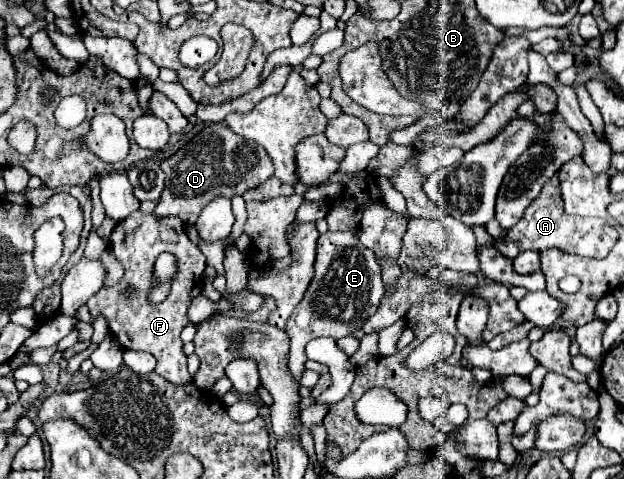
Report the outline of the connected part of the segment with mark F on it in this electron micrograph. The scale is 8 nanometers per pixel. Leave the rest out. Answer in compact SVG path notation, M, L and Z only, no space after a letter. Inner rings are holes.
M132 213L128 219L120 221L114 227L110 235L110 249L124 265L124 277L118 285L110 289L100 289L88 301L88 309L92 317L102 313L108 321L110 333L118 339L118 343L124 349L138 349L152 353L156 357L156 373L168 379L170 383L174 385L192 383L192 375L186 369L186 355L182 353L180 331L186 325L186 309L192 301L192 289L198 287L202 279L206 257L188 239L186 225L180 223L180 219L168 217L162 221L136 221L136 213ZM164 251L172 253L178 259L180 271L172 283L172 291L168 299L162 301L160 305L150 305L146 301L146 293L152 283L152 267L156 257Z

